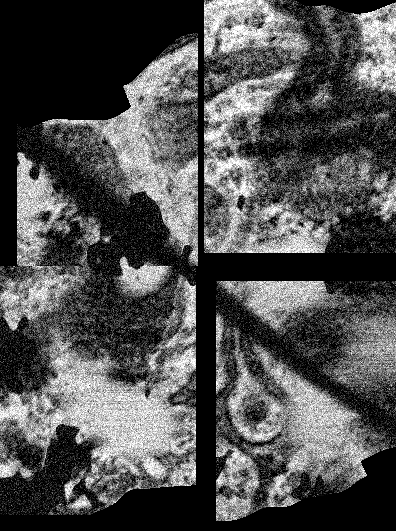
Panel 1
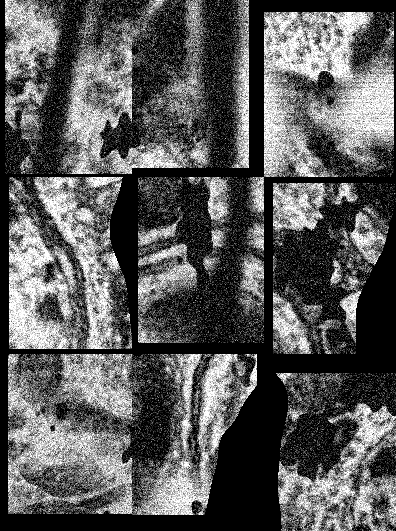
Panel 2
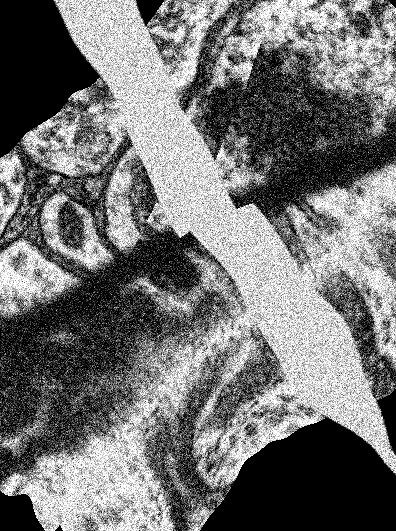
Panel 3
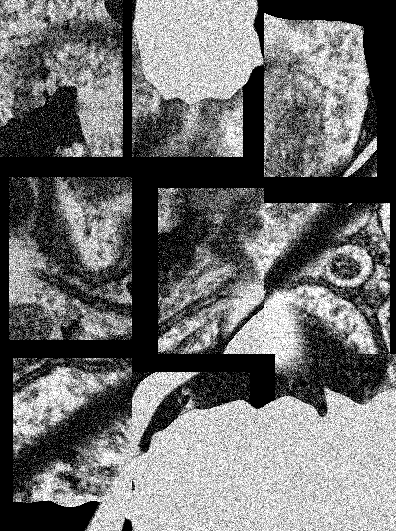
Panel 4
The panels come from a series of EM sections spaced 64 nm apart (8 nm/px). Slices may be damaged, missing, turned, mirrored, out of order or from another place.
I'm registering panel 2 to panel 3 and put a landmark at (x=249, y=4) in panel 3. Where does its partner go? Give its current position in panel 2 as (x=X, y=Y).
(x=76, y=288)

